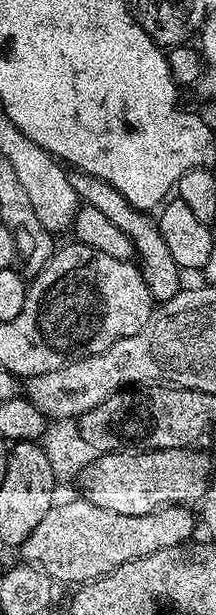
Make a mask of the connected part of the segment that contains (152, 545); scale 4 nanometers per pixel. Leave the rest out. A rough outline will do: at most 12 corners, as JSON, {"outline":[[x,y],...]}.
{"outline":[[55,502],[19,547],[56,583],[86,584],[186,543],[180,504],[123,516]]}

